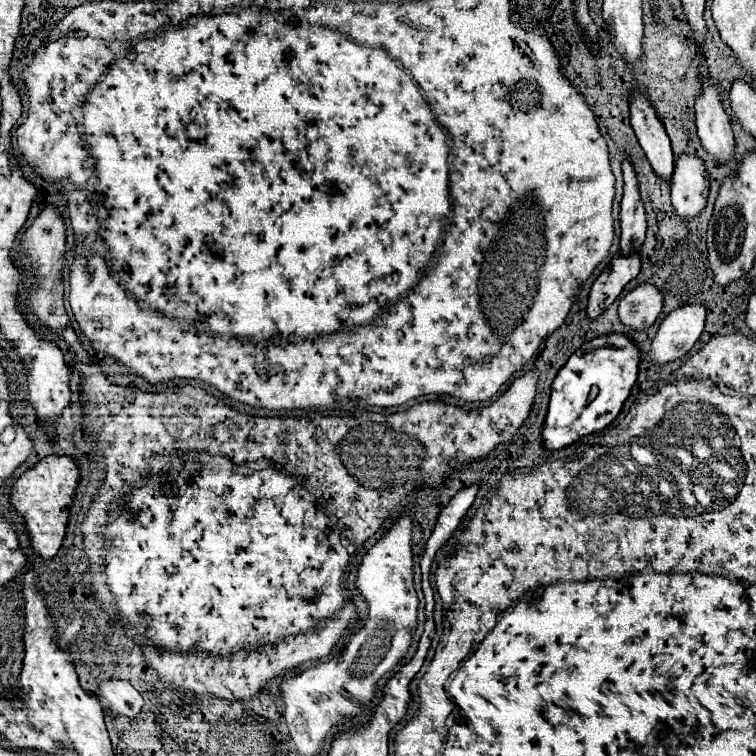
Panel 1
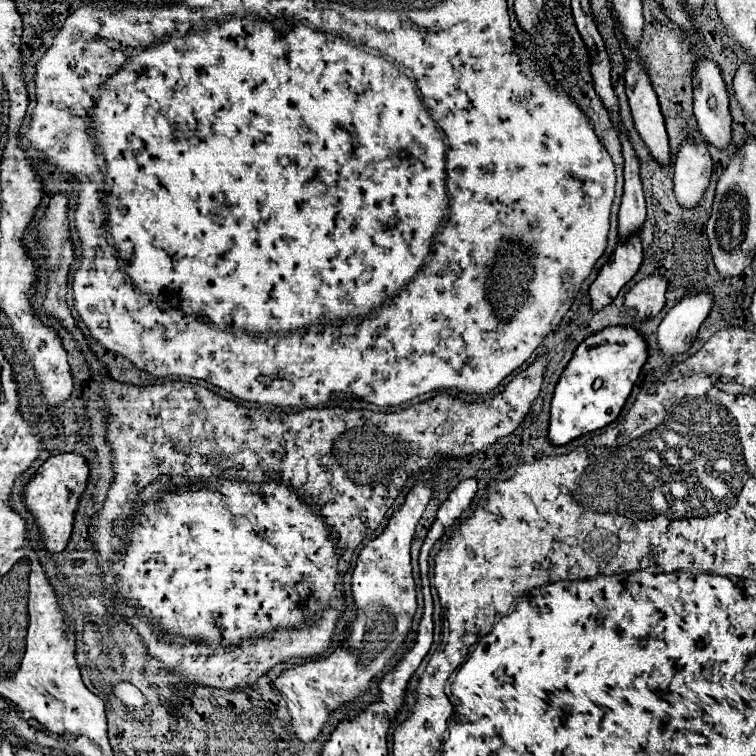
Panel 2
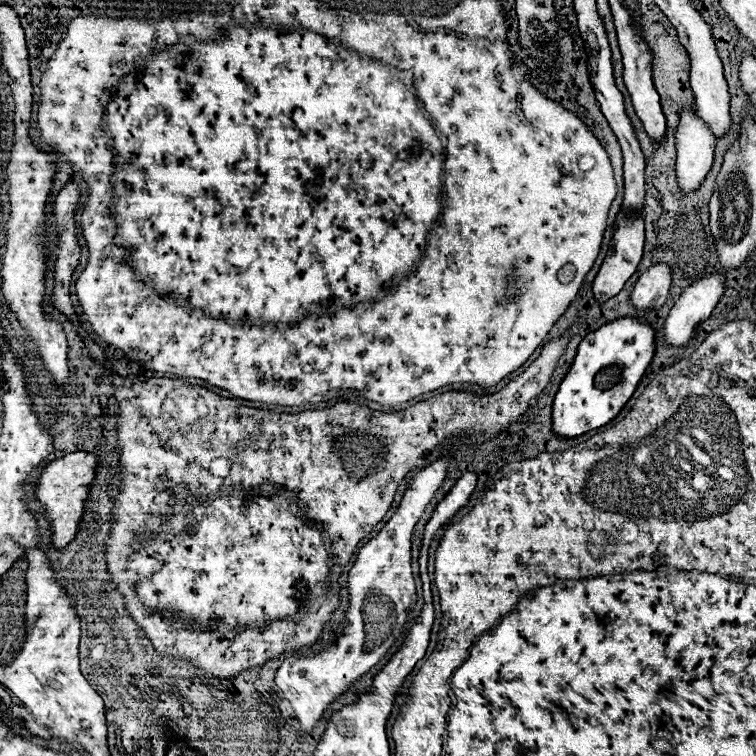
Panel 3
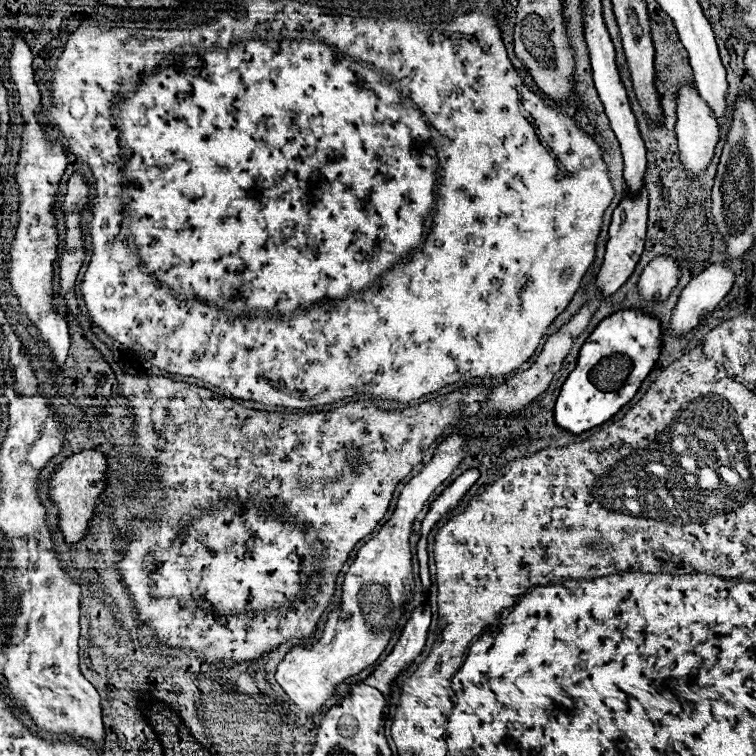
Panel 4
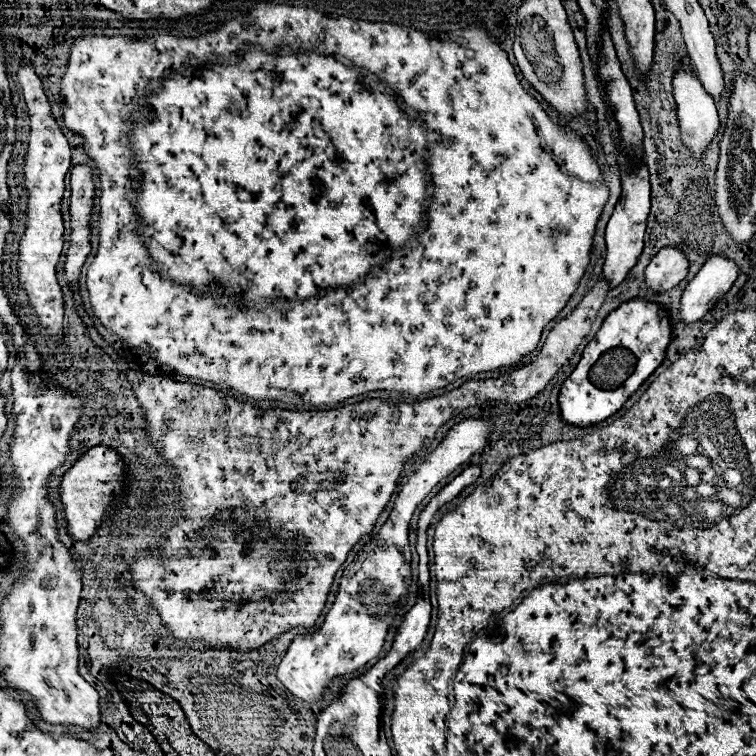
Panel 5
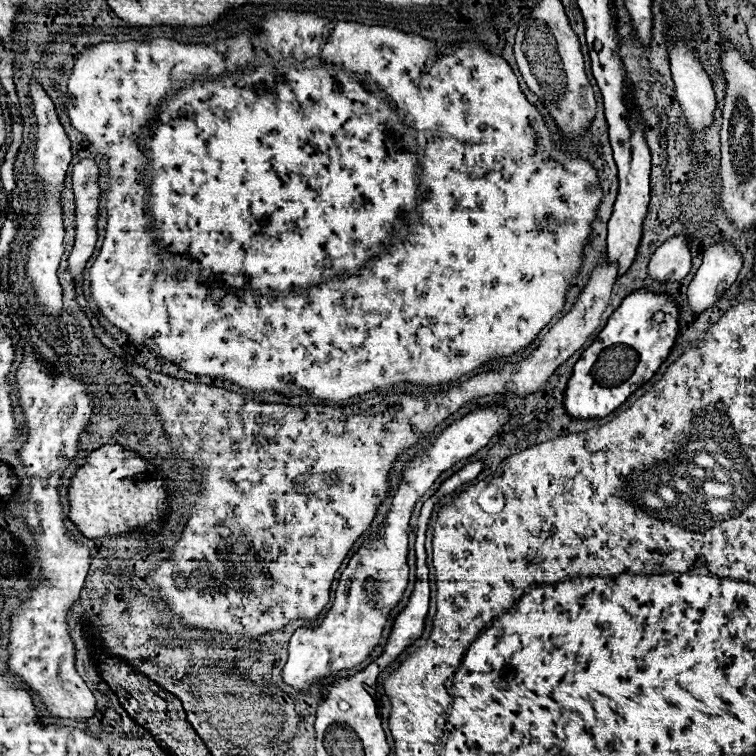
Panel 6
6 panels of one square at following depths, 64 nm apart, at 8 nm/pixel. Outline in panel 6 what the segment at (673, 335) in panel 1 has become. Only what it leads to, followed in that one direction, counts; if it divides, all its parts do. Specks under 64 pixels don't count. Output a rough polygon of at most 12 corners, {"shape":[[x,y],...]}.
{"shape":[[730,240],[706,248],[688,286],[694,314],[714,306],[742,268]]}

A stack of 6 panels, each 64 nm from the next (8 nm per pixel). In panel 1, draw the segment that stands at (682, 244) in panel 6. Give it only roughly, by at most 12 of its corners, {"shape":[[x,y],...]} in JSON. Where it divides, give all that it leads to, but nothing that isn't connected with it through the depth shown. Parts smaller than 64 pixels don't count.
{"shape":[[640,284],[620,300],[624,326],[644,330],[656,322],[664,298]]}

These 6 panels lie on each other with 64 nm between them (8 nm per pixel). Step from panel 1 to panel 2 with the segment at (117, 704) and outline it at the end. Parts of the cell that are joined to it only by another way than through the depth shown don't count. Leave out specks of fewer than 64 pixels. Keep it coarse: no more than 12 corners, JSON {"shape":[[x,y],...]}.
{"shape":[[128,682],[114,686],[114,696],[126,708],[142,708],[144,694]]}

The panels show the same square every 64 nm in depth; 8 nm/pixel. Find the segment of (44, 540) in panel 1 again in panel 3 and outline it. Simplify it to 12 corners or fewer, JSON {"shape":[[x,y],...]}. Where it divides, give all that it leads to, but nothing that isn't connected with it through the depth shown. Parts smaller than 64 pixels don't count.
{"shape":[[72,452],[42,472],[36,498],[52,544],[76,538],[98,458]]}

